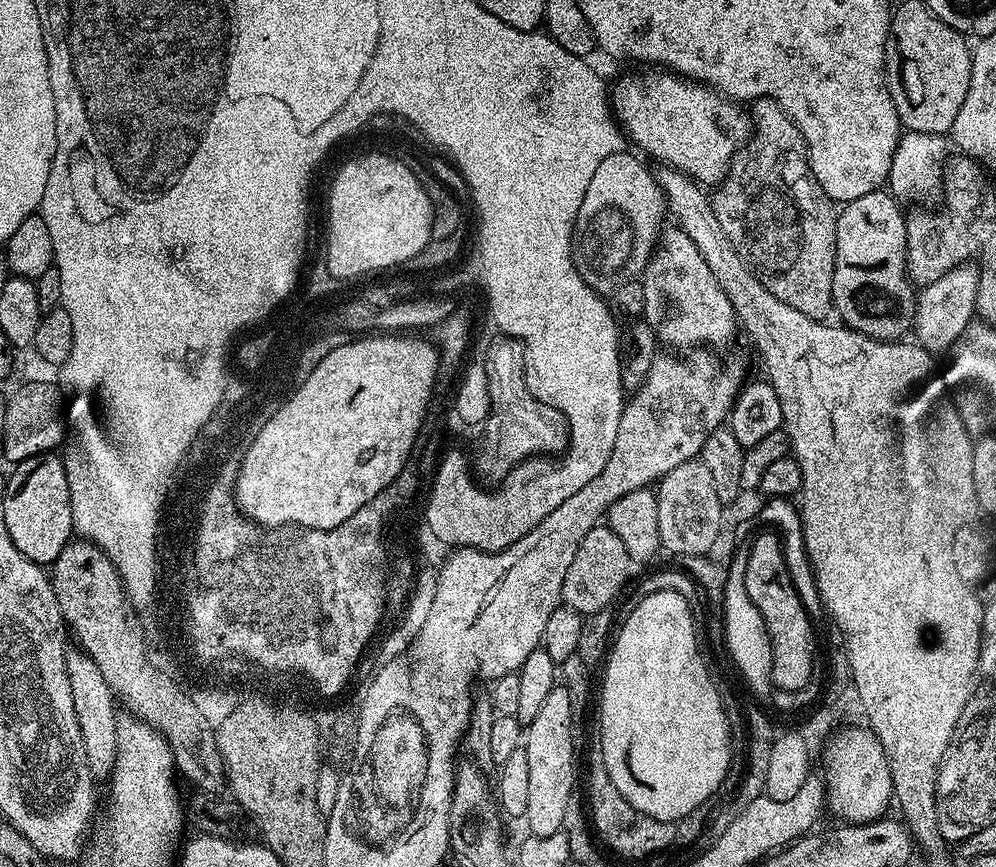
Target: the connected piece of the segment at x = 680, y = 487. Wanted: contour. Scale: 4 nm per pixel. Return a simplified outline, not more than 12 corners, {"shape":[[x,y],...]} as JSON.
{"shape":[[698,458],[655,485],[661,549],[709,549],[725,509]]}

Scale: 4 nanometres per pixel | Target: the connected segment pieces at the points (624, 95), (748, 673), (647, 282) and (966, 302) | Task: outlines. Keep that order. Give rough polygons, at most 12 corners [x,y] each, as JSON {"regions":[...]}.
{"regions":[[[659,66],[610,88],[625,137],[719,184],[749,113]],[[748,544],[728,562],[722,639],[756,696],[771,697],[766,622],[746,594]],[[686,233],[644,267],[643,323],[665,349],[726,347],[730,298]],[[979,267],[923,285],[915,343],[947,353],[973,323]]]}

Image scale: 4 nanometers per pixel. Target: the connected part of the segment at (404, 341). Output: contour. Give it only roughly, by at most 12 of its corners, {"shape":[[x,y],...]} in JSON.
{"shape":[[338,346],[246,450],[254,524],[342,526],[421,439],[435,357]]}

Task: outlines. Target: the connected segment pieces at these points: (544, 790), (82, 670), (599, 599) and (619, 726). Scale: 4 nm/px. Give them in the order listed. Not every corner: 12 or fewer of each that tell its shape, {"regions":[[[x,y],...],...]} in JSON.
{"regions":[[[550,690],[522,746],[527,831],[561,831],[576,784],[570,694]],[[72,646],[66,674],[93,777],[116,767],[116,710],[102,670]],[[618,534],[582,538],[560,599],[581,614],[607,609],[633,564]],[[635,601],[600,692],[606,771],[650,818],[722,788],[729,713],[693,605]]]}

